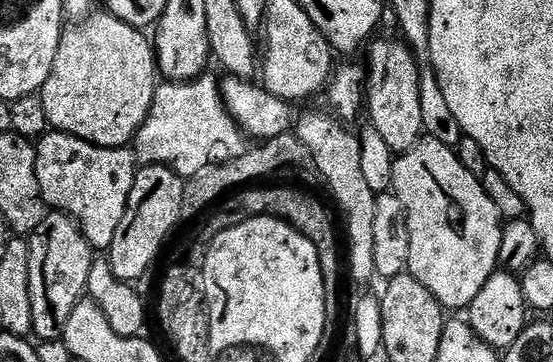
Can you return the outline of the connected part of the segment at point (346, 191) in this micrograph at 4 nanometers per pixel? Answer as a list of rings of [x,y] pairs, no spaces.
[[[307,113],[303,118],[298,118],[297,124],[294,126],[293,132],[295,136],[301,139],[301,143],[305,143],[310,160],[315,161],[315,165],[319,168],[321,176],[327,180],[327,185],[331,188],[331,193],[335,196],[335,201],[339,204],[341,212],[347,216],[347,237],[345,233],[345,253],[349,258],[349,277],[351,269],[351,277],[361,284],[367,285],[371,280],[377,277],[377,262],[373,255],[373,230],[377,227],[377,194],[369,188],[368,181],[365,180],[361,168],[361,143],[358,136],[354,132],[350,133],[348,126],[340,121],[338,117],[327,113]]]

